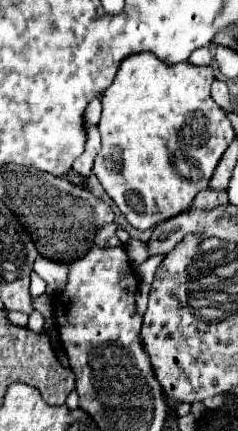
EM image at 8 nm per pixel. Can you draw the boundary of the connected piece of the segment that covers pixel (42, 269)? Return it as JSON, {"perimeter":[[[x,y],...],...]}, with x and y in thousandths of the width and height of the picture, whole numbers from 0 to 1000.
{"perimeter":[[[160,589],[160,599],[143,603],[143,631],[202,654],[202,673],[227,682],[244,682],[244,673],[261,673],[261,664],[277,659],[277,613],[185,599],[176,589]]]}

